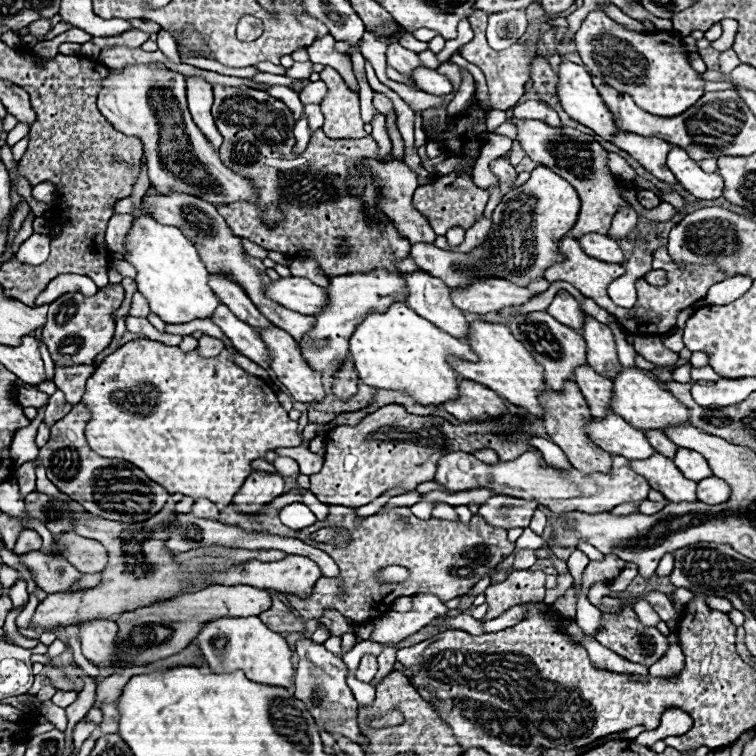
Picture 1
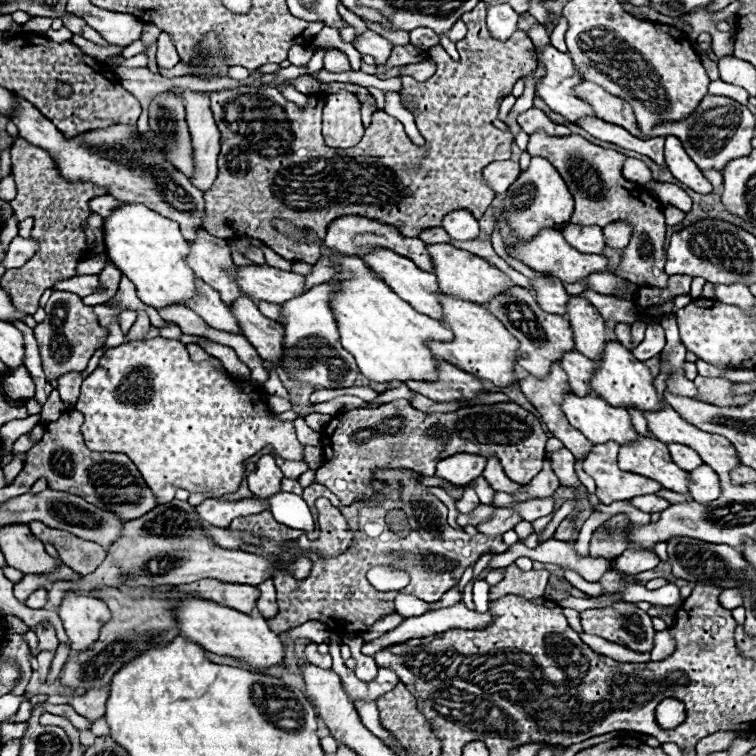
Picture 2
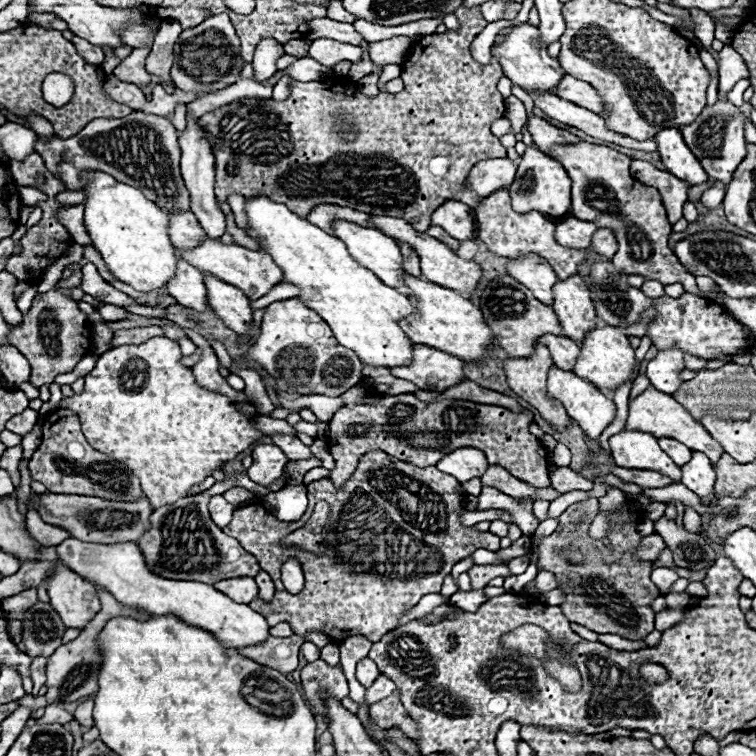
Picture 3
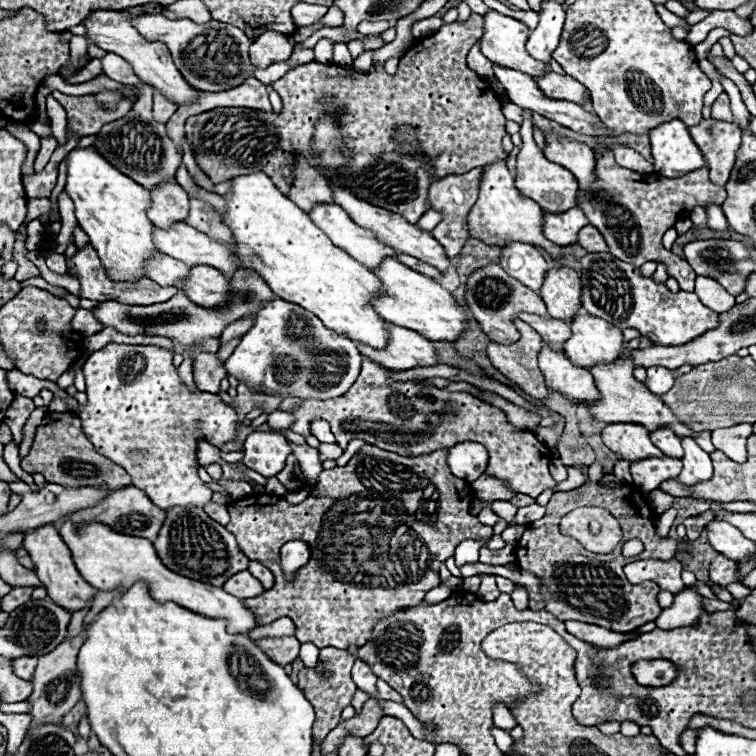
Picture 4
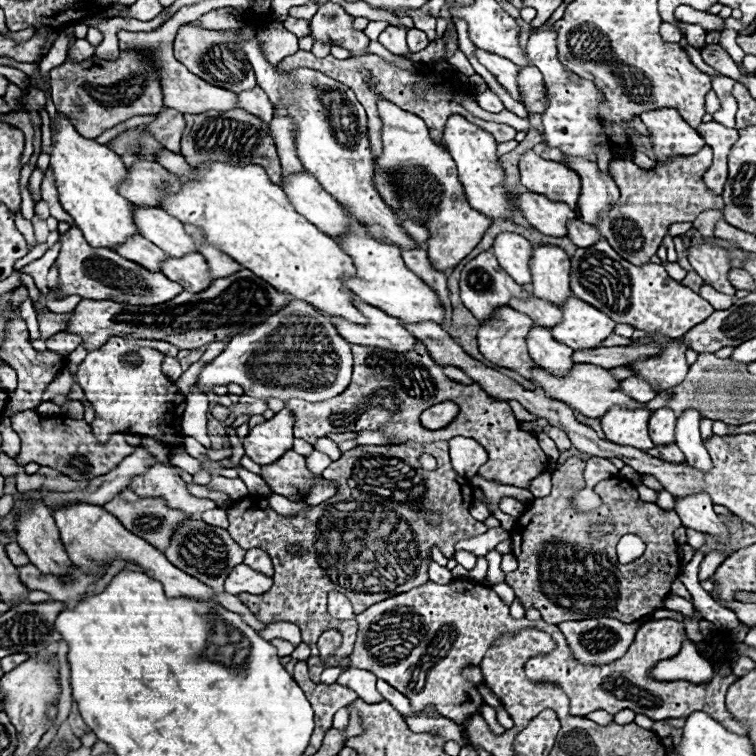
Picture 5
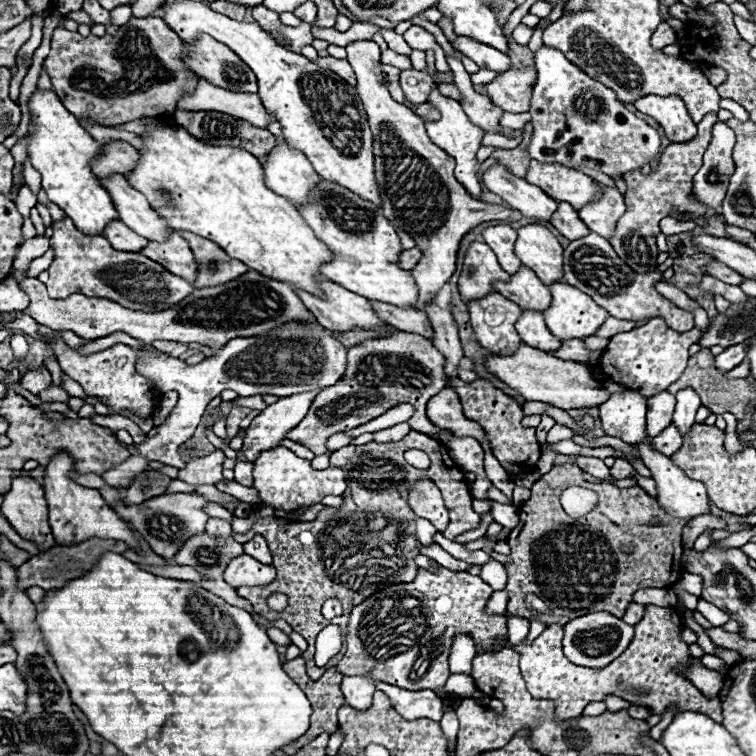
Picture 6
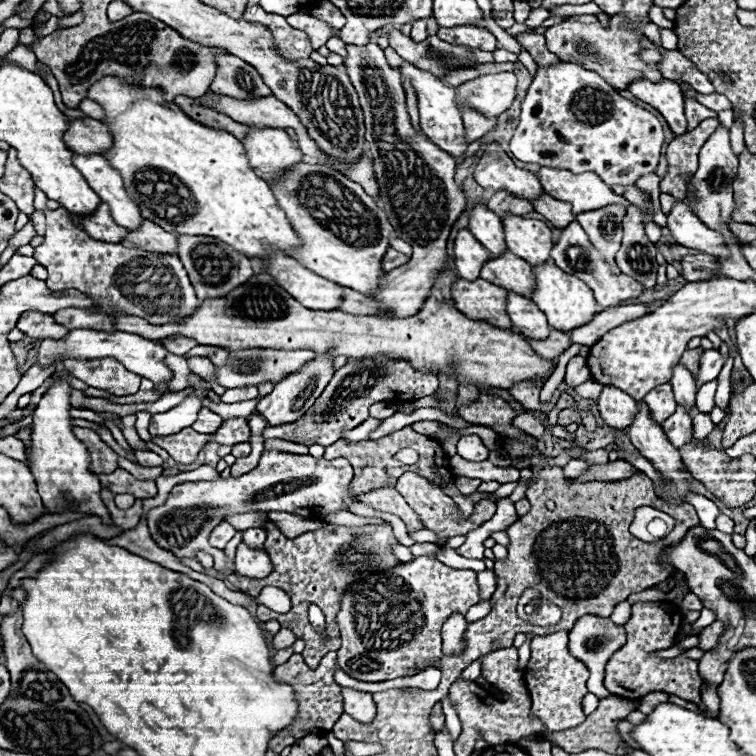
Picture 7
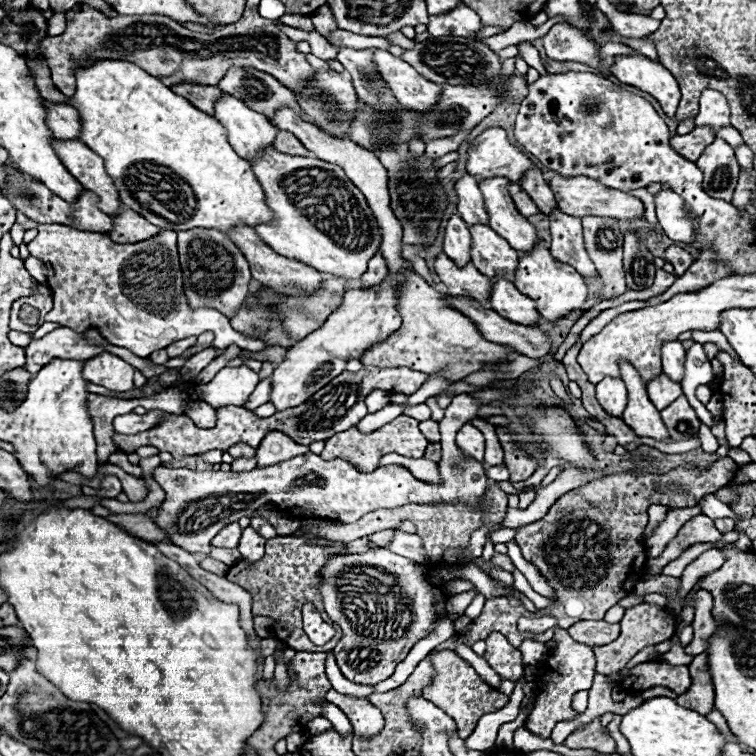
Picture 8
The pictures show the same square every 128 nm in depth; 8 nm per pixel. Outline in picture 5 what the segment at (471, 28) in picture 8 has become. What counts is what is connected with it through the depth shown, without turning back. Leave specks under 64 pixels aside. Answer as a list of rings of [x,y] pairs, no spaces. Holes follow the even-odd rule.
[[[480,48],[474,50],[474,56],[478,58],[478,62],[482,66],[486,66],[496,76],[496,80],[512,94],[514,100],[520,100],[518,86],[516,86],[516,74],[518,74],[518,66],[516,64],[512,64],[506,58],[500,58],[500,56],[492,54],[492,52],[480,50]]]

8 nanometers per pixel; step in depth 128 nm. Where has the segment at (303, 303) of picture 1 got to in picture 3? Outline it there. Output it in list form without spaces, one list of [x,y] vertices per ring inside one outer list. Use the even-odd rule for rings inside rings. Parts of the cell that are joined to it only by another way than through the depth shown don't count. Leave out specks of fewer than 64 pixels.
[[[204,240],[202,244],[190,248],[190,250],[182,250],[182,248],[174,248],[174,254],[178,260],[186,260],[188,264],[192,264],[194,268],[202,270],[202,272],[210,272],[212,276],[244,290],[244,294],[250,300],[258,300],[260,296],[268,294],[272,286],[280,284],[284,274],[282,270],[272,262],[272,258],[268,258],[266,252],[254,252],[248,250],[240,244],[224,244],[220,240]]]

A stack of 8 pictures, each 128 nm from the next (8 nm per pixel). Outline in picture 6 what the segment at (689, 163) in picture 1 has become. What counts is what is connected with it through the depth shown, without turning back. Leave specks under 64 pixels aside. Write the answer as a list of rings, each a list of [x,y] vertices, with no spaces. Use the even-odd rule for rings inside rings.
[[[646,94],[646,96],[640,96],[634,102],[634,106],[640,112],[658,120],[670,142],[684,142],[696,136],[696,124],[692,122],[684,100],[680,100],[680,96],[676,94],[670,94],[670,96]]]

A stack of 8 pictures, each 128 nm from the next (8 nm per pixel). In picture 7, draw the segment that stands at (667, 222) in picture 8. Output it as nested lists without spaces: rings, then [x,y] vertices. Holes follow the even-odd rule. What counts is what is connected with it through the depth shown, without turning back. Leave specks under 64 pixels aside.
[[[676,202],[672,206],[672,210],[668,212],[666,228],[670,230],[674,240],[686,248],[696,248],[704,254],[720,258],[728,256],[724,238],[714,230],[708,230],[708,226],[704,226],[700,218],[690,210],[688,202]]]

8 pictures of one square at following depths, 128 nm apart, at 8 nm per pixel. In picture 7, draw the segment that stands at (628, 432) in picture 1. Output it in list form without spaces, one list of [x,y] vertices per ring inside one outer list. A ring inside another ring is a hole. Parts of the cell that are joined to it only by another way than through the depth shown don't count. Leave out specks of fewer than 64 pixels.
[[[508,292],[506,298],[506,314],[510,316],[512,324],[528,338],[546,338],[548,336],[548,322],[544,318],[544,312],[528,298]]]

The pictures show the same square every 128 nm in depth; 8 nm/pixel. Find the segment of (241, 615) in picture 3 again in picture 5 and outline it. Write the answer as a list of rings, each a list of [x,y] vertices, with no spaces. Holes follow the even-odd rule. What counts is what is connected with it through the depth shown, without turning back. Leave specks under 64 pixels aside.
[[[72,502],[62,508],[56,508],[52,512],[52,516],[56,520],[56,526],[60,530],[60,540],[66,548],[70,560],[74,564],[78,564],[82,570],[98,572],[106,560],[124,558],[128,562],[136,562],[148,576],[162,582],[164,592],[168,596],[184,594],[184,596],[192,596],[192,598],[212,598],[212,590],[208,586],[204,586],[200,580],[192,578],[190,574],[186,574],[186,572],[178,570],[174,564],[170,564],[164,554],[160,554],[154,546],[150,546],[148,542],[144,542],[142,538],[138,538],[136,534],[126,530],[120,524],[120,520],[116,516],[112,516],[110,512],[106,512],[102,506],[88,504],[88,502]]]

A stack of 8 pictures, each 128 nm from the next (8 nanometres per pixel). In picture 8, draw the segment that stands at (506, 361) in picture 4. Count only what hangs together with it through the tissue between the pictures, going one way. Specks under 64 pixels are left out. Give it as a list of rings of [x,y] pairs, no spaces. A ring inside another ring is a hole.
[[[440,252],[434,258],[434,272],[448,286],[448,294],[476,298],[488,306],[488,276],[480,274],[472,262],[460,268],[444,252]]]

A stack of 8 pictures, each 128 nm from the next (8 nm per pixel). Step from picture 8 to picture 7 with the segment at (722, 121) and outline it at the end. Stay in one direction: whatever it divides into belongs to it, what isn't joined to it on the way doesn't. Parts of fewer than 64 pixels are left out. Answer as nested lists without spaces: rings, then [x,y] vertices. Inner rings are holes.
[[[714,92],[714,94],[698,94],[696,100],[698,100],[700,104],[704,104],[706,108],[714,110],[714,112],[722,112],[722,110],[732,108],[730,100],[728,100],[724,94],[718,94],[718,92]]]

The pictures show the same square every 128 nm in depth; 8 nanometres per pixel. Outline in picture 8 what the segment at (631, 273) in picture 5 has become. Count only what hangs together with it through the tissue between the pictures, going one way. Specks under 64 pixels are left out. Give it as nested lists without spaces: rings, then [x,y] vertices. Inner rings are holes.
[[[554,208],[550,214],[550,232],[552,232],[552,242],[550,250],[552,256],[560,258],[560,262],[568,262],[574,266],[582,276],[598,276],[592,260],[586,254],[584,248],[584,238],[582,238],[582,220],[572,218],[558,208]]]

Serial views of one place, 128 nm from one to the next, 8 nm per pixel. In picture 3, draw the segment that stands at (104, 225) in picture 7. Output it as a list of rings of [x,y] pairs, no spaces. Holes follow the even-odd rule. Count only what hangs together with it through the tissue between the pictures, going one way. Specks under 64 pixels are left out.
[[[180,260],[176,266],[176,274],[164,284],[164,290],[178,300],[178,304],[194,308],[194,310],[210,310],[206,304],[206,286],[200,270]]]

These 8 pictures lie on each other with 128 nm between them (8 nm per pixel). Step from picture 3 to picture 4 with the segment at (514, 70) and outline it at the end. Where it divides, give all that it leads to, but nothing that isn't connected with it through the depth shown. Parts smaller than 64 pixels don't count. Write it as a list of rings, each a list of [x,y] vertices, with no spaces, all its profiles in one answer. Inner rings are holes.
[[[488,10],[484,14],[484,34],[480,40],[480,50],[488,60],[500,66],[514,68],[530,76],[544,74],[546,66],[542,62],[536,62],[526,52],[528,34],[530,30],[522,22],[496,10]]]

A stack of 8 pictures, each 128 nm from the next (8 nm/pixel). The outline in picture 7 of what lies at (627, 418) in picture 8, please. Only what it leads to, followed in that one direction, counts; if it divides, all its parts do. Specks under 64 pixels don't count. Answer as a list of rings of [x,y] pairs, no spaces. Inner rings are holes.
[[[638,402],[638,412],[632,418],[632,424],[626,428],[626,434],[630,436],[632,444],[640,450],[640,454],[648,458],[666,480],[672,480],[676,484],[678,492],[690,490],[690,486],[686,484],[690,476],[680,472],[682,460],[678,448],[674,448],[664,436],[662,426],[650,418],[650,410],[644,402]]]

